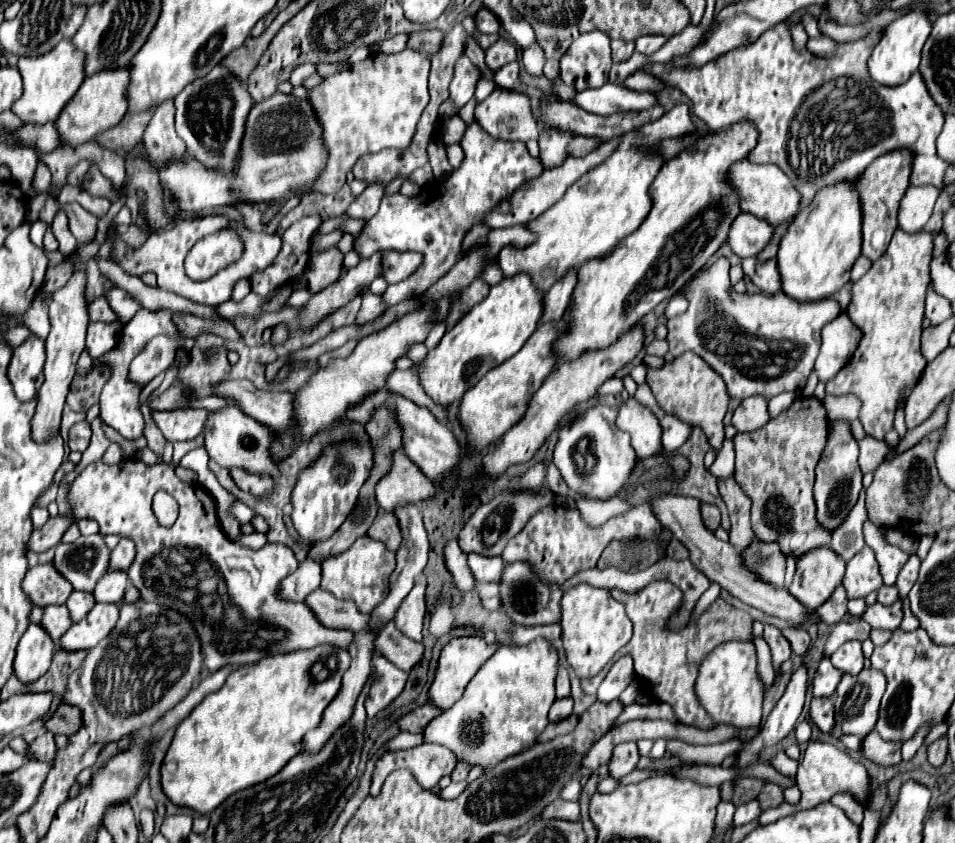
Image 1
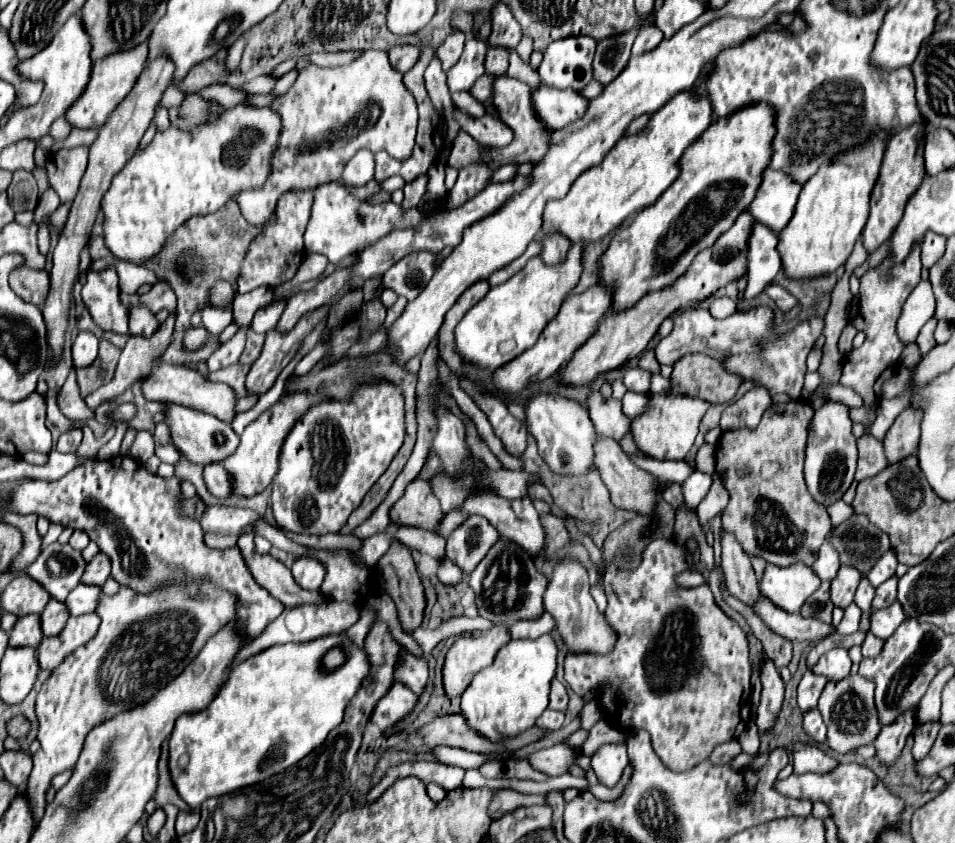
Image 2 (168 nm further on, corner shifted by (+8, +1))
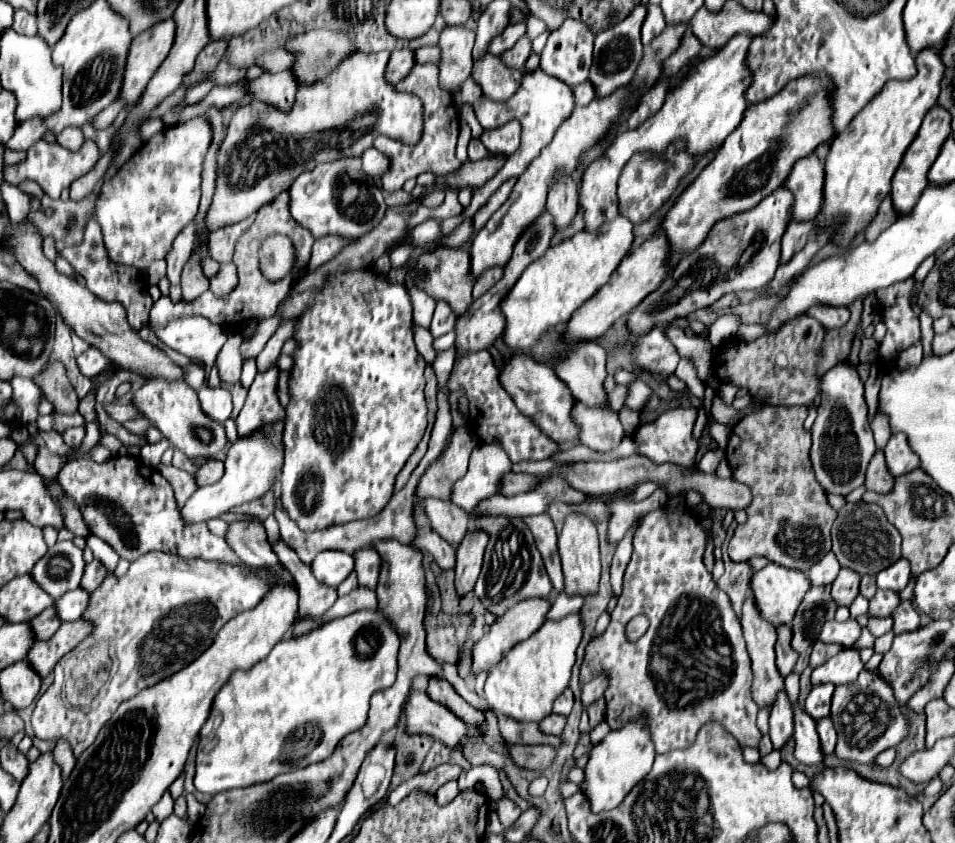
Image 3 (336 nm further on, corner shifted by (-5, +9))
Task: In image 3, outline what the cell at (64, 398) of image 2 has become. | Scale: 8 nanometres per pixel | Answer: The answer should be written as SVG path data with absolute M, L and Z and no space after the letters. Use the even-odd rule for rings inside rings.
M50 361L45 366L45 372L41 372L41 376L37 376L37 380L33 382L43 390L43 394L59 414L77 412L79 398L75 394L75 388L69 384L69 378L61 362Z

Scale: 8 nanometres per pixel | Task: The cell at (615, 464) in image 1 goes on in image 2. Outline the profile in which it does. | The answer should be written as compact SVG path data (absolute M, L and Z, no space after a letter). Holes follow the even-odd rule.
M540 394L540 396L534 396L530 400L530 404L526 408L526 416L528 416L528 432L536 438L538 452L554 474L584 476L584 474L590 474L594 470L594 444L598 440L598 432L596 432L596 428L592 428L592 420L588 416L588 410L582 404L578 404L576 400L562 398L562 396L542 396Z

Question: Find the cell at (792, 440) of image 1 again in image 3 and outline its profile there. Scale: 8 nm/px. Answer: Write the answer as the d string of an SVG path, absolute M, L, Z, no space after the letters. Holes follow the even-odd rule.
M769 406L759 408L745 416L731 432L729 446L727 446L727 460L733 470L733 478L737 482L743 482L749 486L753 494L753 502L747 510L747 524L737 526L731 542L729 542L729 558L733 562L747 562L753 556L763 556L773 564L809 572L809 568L825 556L825 552L831 550L831 524L837 516L837 512L825 502L825 490L815 480L811 460L809 460L809 448L811 448L811 434L803 428L803 422L807 418L805 408L781 408L781 406Z

